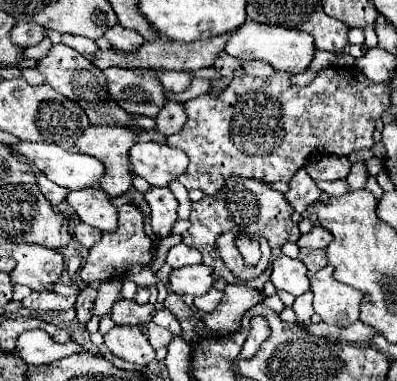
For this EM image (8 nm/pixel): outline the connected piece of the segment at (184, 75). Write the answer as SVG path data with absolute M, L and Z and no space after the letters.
M157 72L165 90L171 92L185 92L191 86L193 74L191 72Z

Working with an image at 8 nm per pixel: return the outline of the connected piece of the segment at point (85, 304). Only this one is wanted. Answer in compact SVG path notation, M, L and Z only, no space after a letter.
M85 284L85 288L81 288L77 302L75 302L75 310L77 310L77 318L81 322L87 322L93 316L93 304L97 298L97 290L89 284Z

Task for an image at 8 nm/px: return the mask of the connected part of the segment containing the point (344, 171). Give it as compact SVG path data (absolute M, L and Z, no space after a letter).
M323 156L317 164L307 164L307 172L315 180L345 180L349 170L351 162L345 156Z

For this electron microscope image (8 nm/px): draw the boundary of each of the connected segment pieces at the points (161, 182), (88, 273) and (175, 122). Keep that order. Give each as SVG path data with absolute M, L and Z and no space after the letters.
M153 140L137 142L137 146L129 150L129 158L133 172L145 178L151 186L169 186L171 180L177 180L185 172L189 162L183 150Z
M125 204L119 208L119 228L113 234L103 234L103 238L89 250L89 258L85 266L79 270L83 282L105 282L115 276L123 276L131 266L147 266L151 264L157 252L155 242L143 230L143 212L135 204Z
M167 102L161 108L159 116L155 118L153 132L157 132L157 134L161 134L161 136L167 138L167 136L179 132L179 128L183 128L185 120L187 120L187 114L185 114L183 106L179 102Z

